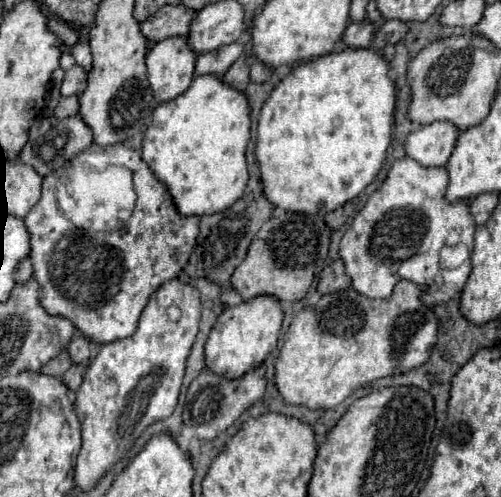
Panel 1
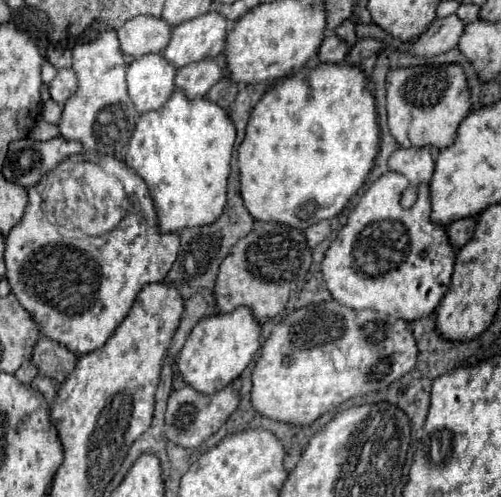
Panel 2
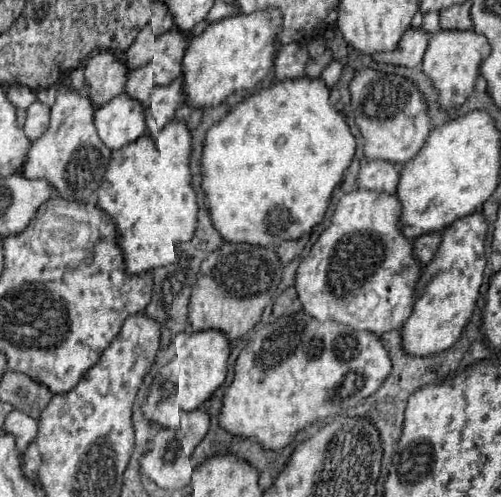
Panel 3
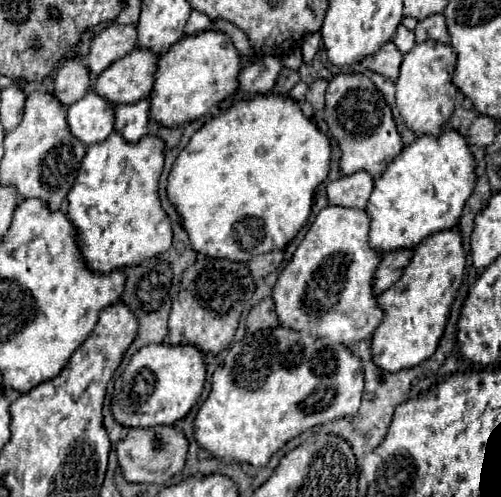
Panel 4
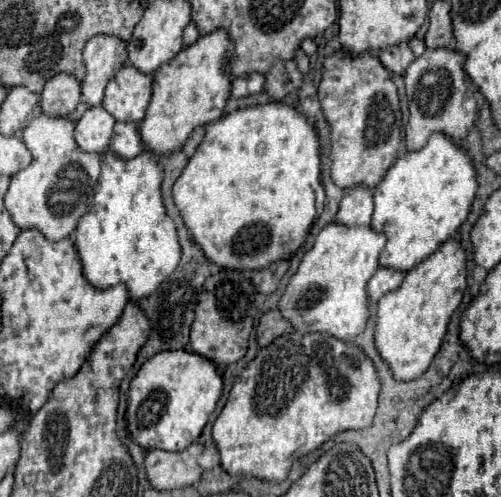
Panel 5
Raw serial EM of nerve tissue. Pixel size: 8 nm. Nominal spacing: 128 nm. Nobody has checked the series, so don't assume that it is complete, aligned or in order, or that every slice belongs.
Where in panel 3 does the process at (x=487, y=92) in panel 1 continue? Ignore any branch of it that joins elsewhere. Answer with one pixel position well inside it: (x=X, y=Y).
(x=391, y=113)

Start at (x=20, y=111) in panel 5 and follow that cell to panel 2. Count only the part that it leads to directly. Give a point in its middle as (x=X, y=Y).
(x=65, y=83)

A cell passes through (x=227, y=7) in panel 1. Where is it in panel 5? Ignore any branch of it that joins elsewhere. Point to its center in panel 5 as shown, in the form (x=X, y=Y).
(x=127, y=96)

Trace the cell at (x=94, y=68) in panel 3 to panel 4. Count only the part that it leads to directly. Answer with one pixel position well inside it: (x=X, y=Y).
(x=73, y=81)

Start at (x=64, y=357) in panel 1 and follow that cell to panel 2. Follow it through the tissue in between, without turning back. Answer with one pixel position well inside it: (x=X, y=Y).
(x=29, y=373)

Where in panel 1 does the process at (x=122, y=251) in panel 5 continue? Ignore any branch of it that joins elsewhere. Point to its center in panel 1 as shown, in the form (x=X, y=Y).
(x=198, y=146)

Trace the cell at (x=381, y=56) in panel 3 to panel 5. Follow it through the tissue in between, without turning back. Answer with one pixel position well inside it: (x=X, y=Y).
(x=397, y=58)

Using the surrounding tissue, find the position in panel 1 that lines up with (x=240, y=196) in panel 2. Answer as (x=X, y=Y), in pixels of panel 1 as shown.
(x=251, y=191)

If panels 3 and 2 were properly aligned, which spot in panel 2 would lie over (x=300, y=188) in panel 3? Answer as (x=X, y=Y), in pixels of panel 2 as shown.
(x=324, y=181)

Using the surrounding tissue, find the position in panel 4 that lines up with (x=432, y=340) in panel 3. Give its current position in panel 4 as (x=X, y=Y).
(x=417, y=344)

